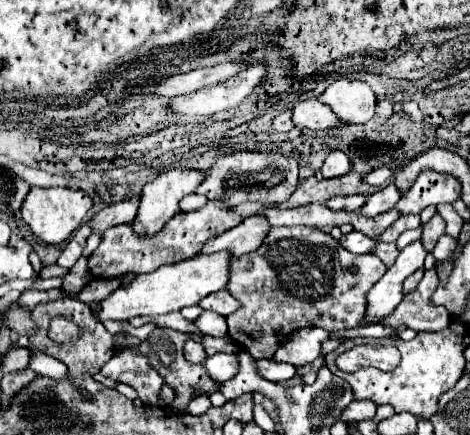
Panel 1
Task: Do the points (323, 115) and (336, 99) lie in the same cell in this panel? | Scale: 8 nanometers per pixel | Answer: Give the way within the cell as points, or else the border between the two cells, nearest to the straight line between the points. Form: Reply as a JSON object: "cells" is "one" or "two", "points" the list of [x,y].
{"cells":"two","points":[[318,98],[320,102],[332,108],[340,117],[340,120],[342,120],[343,125]]}

